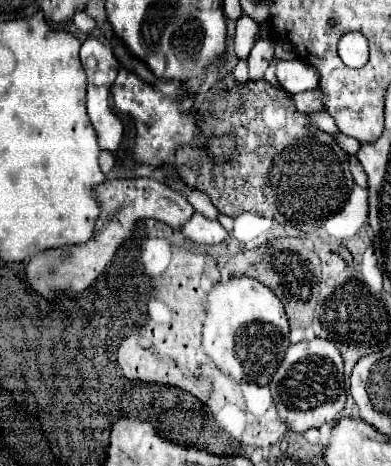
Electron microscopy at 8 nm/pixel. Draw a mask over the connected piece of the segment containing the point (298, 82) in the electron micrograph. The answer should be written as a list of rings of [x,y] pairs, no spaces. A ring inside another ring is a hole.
[[[277,60],[275,76],[279,80],[279,86],[289,94],[307,92],[319,86],[319,74],[315,68],[301,60]]]

